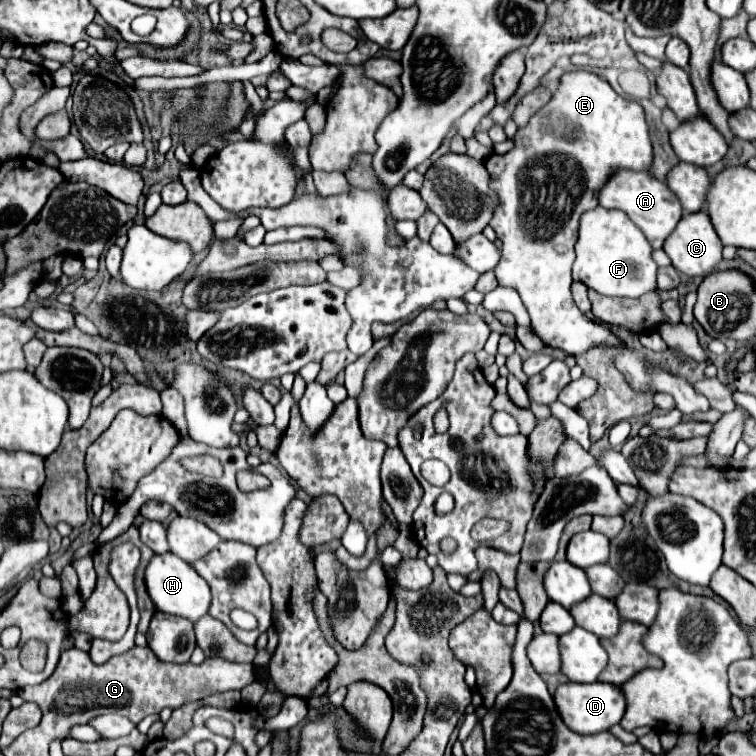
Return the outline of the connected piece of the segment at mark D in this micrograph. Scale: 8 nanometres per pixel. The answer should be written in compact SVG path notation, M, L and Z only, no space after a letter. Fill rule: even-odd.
M566 682L560 684L554 694L554 704L564 720L564 724L574 730L576 734L596 734L602 730L608 730L610 726L618 724L622 720L622 714L626 710L624 696L618 686L594 682L594 684L578 684L578 682Z

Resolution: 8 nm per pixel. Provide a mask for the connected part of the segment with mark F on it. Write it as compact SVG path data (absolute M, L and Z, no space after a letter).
M602 206L592 208L580 216L578 240L576 240L576 262L572 278L586 284L604 296L640 298L642 294L656 290L656 262L652 260L652 246L646 236L622 210L606 210Z

